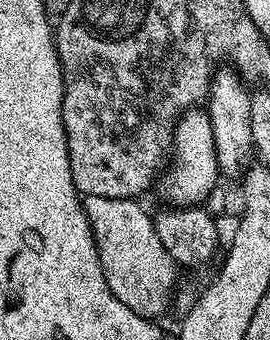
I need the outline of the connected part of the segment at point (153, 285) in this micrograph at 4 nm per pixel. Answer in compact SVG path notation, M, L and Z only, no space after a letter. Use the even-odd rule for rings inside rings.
M87 196L83 204L110 292L114 292L130 312L159 319L159 314L166 313L172 302L178 265L156 235L153 215L147 214L135 198Z

